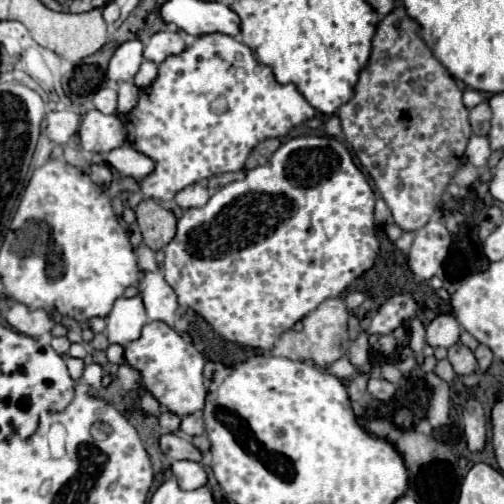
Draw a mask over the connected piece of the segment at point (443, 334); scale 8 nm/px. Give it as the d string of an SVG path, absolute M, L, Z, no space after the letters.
M441 314L427 326L427 344L433 348L437 346L449 348L455 342L459 342L459 334L461 334L459 320L453 314Z

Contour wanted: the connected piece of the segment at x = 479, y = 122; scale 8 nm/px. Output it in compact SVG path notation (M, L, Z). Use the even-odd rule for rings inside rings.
M487 102L475 106L471 112L469 112L469 124L471 124L471 130L473 134L477 136L487 136L489 128L491 128L491 108Z

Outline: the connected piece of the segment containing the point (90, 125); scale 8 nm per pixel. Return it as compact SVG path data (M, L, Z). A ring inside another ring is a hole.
M95 108L83 114L77 134L85 150L99 152L99 154L111 152L113 148L117 148L127 140L127 132L121 120L115 114L107 116Z

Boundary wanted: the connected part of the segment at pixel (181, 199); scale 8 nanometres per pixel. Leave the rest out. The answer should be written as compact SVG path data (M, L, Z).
M201 182L183 188L183 192L177 192L177 196L175 196L175 202L183 210L195 208L195 206L203 206L203 204L207 204L207 200L209 200L209 188L203 186Z

